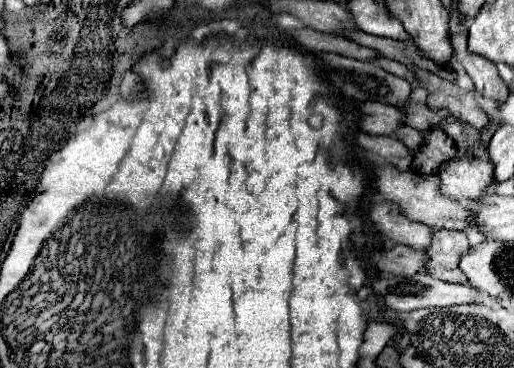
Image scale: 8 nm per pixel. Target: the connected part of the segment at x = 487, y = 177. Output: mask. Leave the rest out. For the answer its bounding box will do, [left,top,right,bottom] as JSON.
[438,157,498,201]

